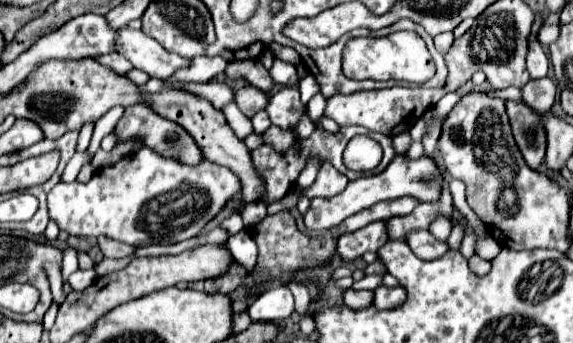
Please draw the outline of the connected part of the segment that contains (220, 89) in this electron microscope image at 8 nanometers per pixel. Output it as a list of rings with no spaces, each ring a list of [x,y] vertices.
[[[188,83],[188,85],[176,85],[178,89],[190,89],[190,93],[198,93],[200,97],[206,97],[216,109],[222,109],[226,103],[232,101],[232,89],[226,83]]]

